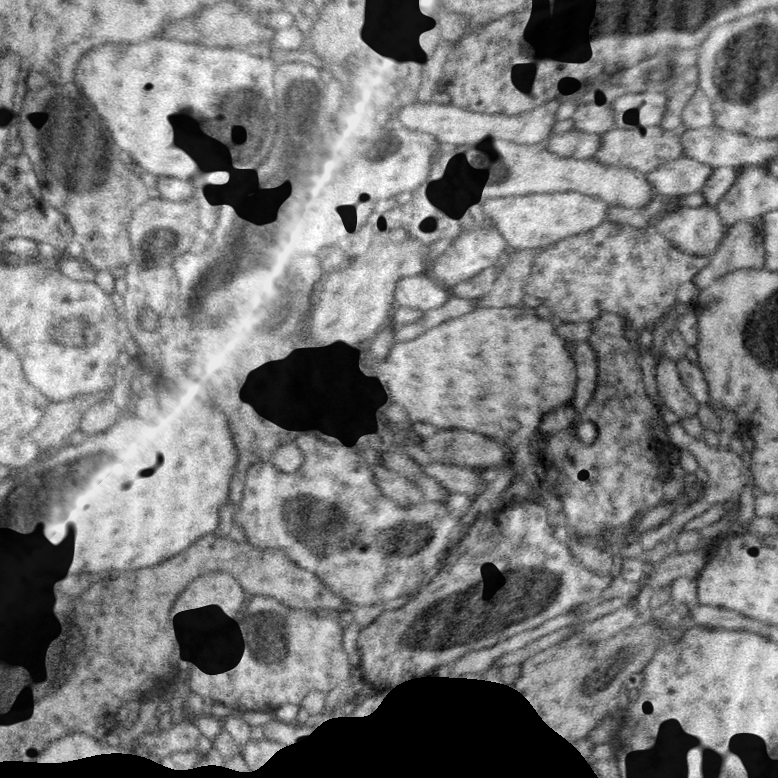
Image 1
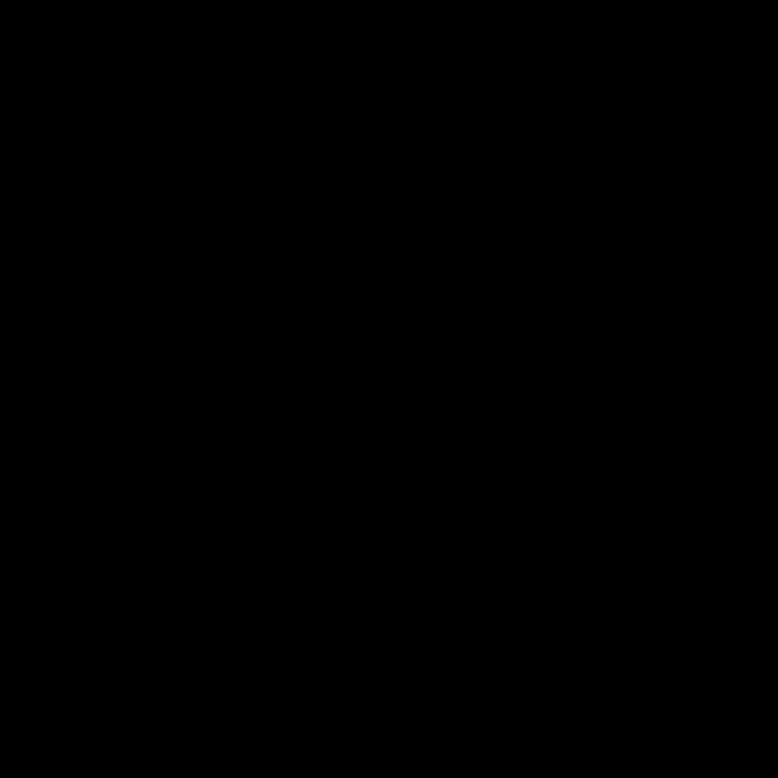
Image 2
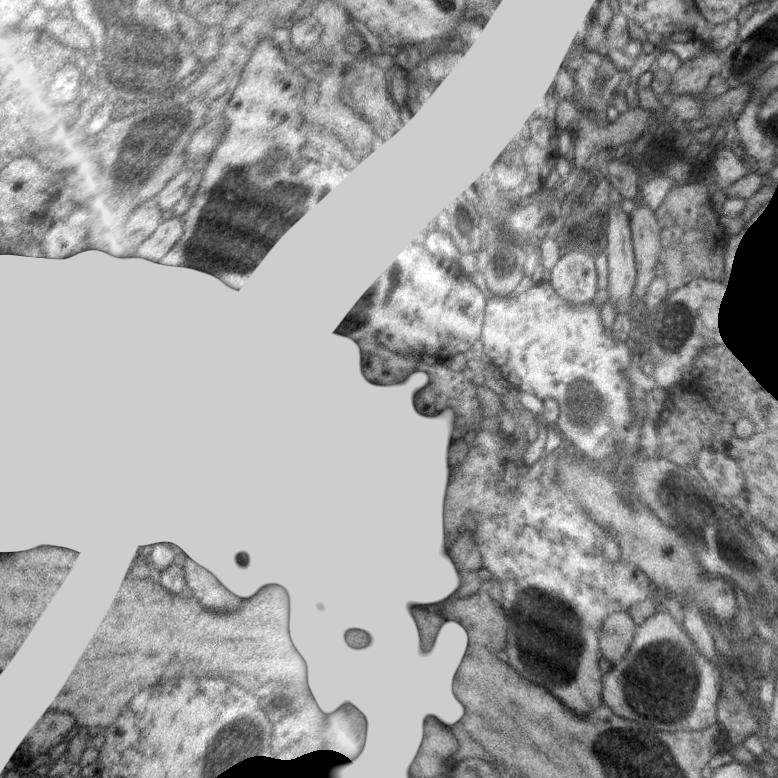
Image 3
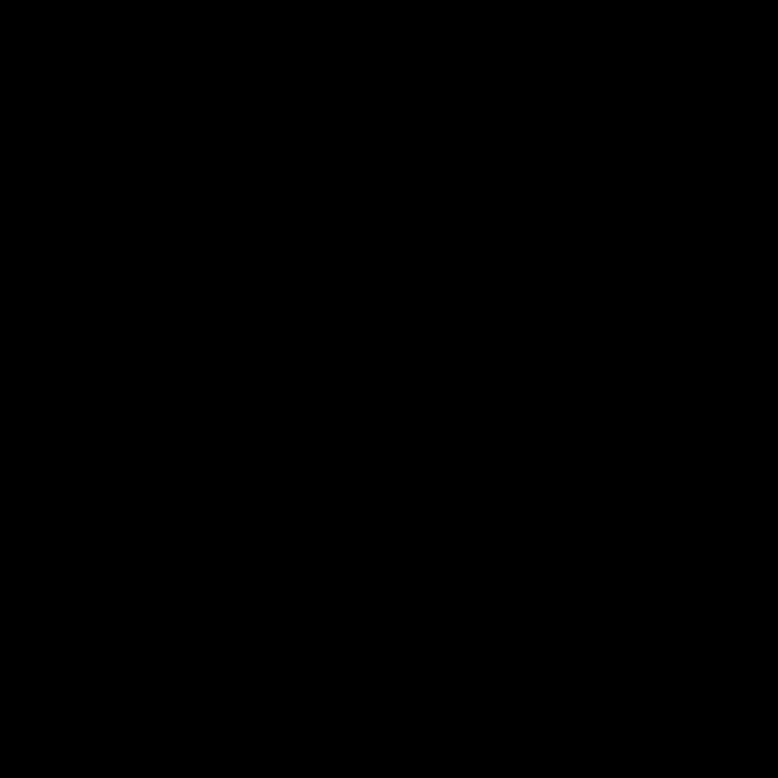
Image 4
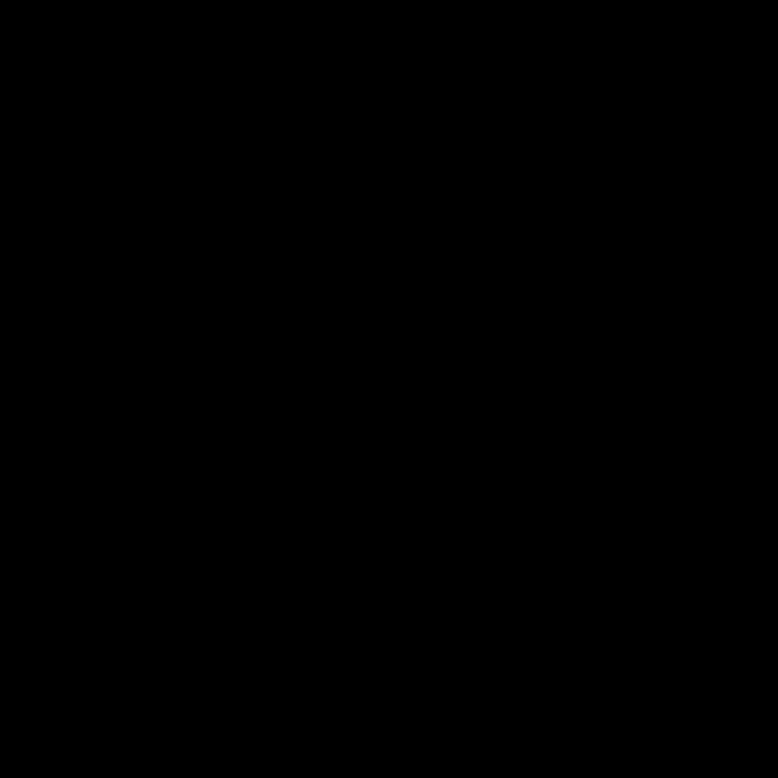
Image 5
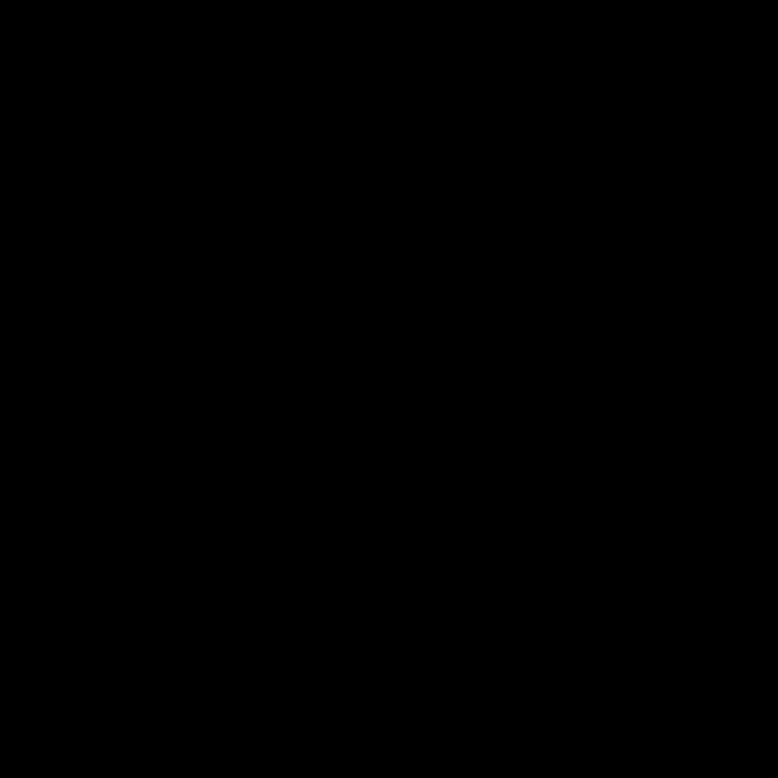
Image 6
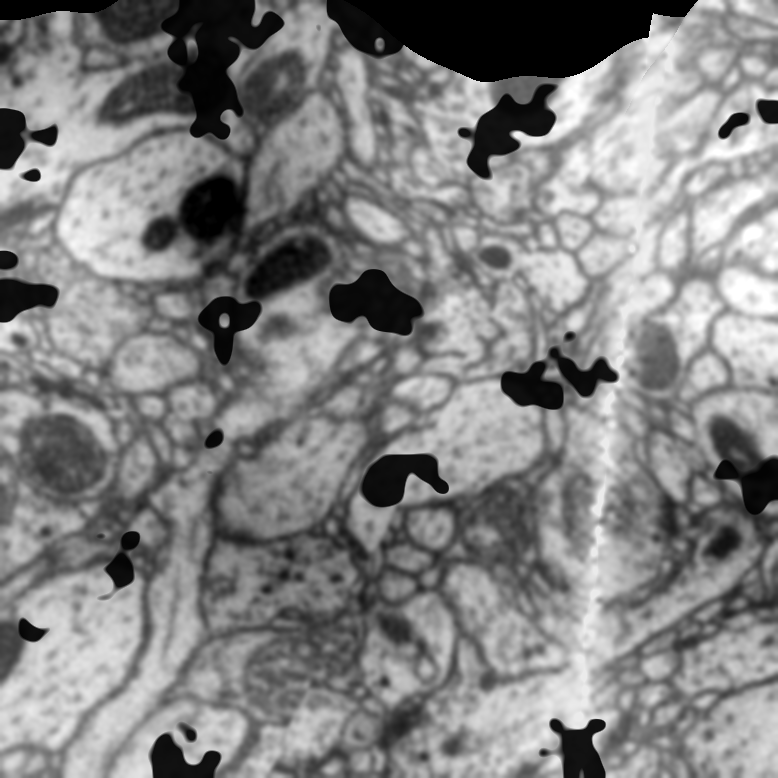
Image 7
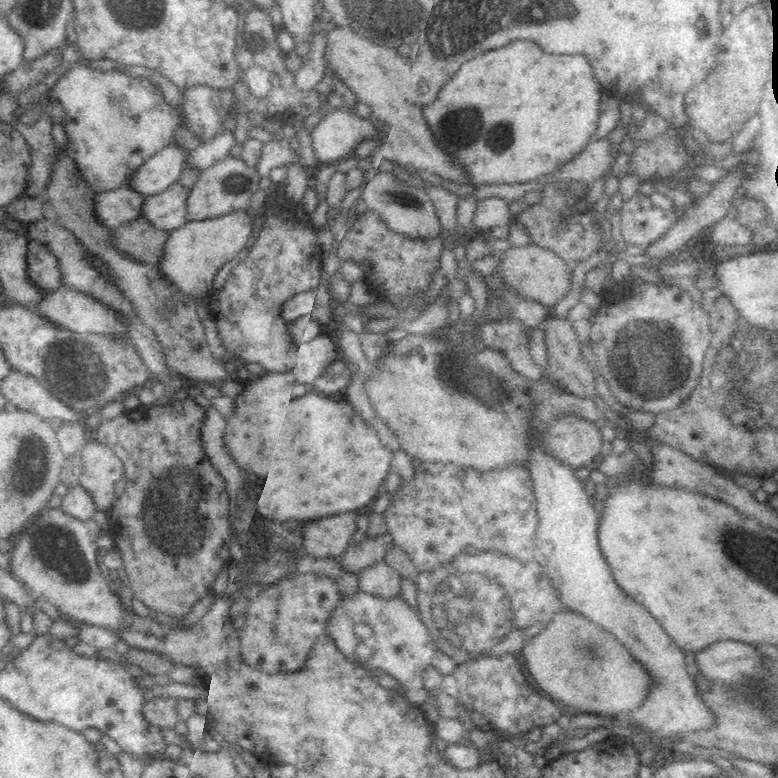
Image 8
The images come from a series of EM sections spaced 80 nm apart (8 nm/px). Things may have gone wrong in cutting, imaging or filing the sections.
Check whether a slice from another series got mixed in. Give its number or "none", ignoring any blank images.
3

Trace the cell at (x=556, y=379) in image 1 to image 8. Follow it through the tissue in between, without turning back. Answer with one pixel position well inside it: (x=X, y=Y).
(x=308, y=458)

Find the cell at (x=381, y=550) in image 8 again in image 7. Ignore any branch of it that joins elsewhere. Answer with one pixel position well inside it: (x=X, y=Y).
(x=405, y=556)

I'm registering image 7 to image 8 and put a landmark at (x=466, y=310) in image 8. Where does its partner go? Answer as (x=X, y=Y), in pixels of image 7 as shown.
(x=228, y=400)

